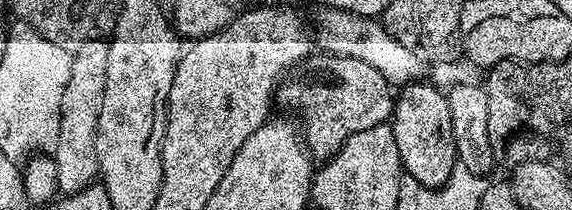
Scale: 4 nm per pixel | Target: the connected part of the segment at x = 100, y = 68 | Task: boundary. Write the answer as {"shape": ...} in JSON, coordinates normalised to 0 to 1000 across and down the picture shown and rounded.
{"shape":[[[182,186],[157,190],[133,233],[128,267],[124,371],[117,371],[117,429],[110,429],[103,638],[89,705],[101,919],[136,914],[171,852],[166,657],[173,619],[173,524],[180,524],[180,410],[187,410],[189,233]]]}

